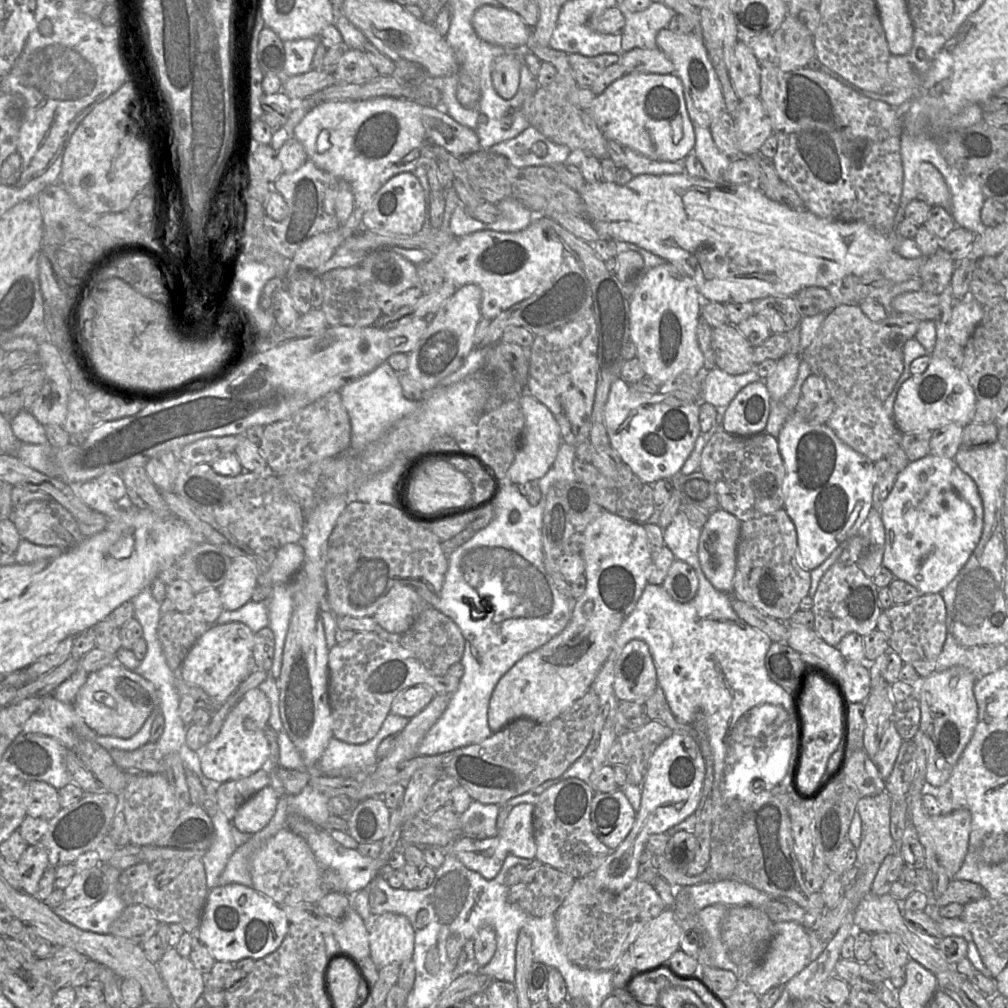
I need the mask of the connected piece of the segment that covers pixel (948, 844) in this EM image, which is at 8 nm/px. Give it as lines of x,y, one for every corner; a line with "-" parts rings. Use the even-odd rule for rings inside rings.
960,809
937,816
928,814
926,821
916,827
925,856
933,856
950,879
959,871
966,857
971,822
971,813

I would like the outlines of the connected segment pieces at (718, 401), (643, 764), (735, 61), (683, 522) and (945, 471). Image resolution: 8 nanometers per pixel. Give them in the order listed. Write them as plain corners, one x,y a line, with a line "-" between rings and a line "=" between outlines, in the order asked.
713,368
706,370
701,396
716,408
726,408
742,388
761,380
755,369
743,374
727,374
719,368
=
650,721
637,730
621,732
610,748
607,764
627,764
637,785
642,785
655,749
674,731
660,721
=
739,40
735,46
729,76
739,99
747,96
760,96
760,63
743,40
=
678,512
663,531
665,545
675,558
695,567
697,571
702,571
698,557
701,528
693,526
684,514
=
929,454
910,463
898,474
888,496
881,502
879,515
884,527
882,564
895,579
905,581
922,594
941,593
965,565
981,538
984,509
973,479
957,464

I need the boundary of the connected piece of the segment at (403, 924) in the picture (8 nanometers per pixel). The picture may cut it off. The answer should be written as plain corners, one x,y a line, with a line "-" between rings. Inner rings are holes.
385,912
378,915
369,929
370,957
382,968
412,960
415,933
403,915

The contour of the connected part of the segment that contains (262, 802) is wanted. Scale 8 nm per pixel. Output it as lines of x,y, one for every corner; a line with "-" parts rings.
262,788
238,808
232,825
250,834
261,831
274,817
279,800
280,796
274,788

